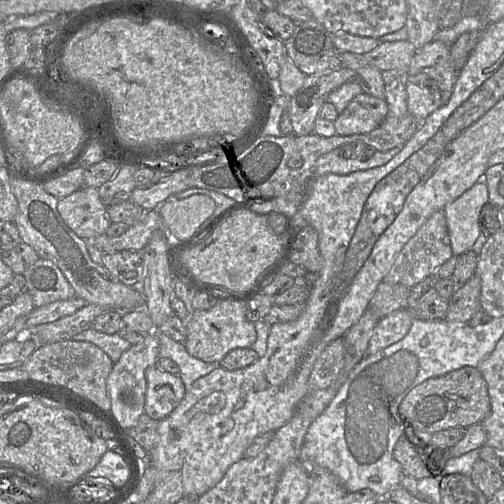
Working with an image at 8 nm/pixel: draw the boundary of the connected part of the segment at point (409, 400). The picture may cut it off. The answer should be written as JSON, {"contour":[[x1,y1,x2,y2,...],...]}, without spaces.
{"contour":[[464,366,423,381,408,393,400,406,400,416,408,428,418,428,432,434,449,428,480,424,489,414,487,383,480,370,473,366]]}

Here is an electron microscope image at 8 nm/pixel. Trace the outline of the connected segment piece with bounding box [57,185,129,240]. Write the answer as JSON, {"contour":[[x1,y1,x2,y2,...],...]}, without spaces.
{"contour":[[82,186,72,194,58,200,57,211,63,222,83,240,106,234,122,235,129,226,112,223,102,203,98,189]]}

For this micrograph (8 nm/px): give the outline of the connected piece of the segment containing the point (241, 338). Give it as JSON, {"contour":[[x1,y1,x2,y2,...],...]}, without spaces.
{"contour":[[217,301,208,310,195,310,186,321,187,352,205,362,219,363,228,352,236,348,251,348,257,338,254,322,246,316,245,303,238,301]]}

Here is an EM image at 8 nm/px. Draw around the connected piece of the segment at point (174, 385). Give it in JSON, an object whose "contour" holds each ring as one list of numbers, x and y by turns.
{"contour":[[157,364,148,367,145,376,147,381,145,413,152,419,160,421,180,404,187,391,179,375,164,371]]}

